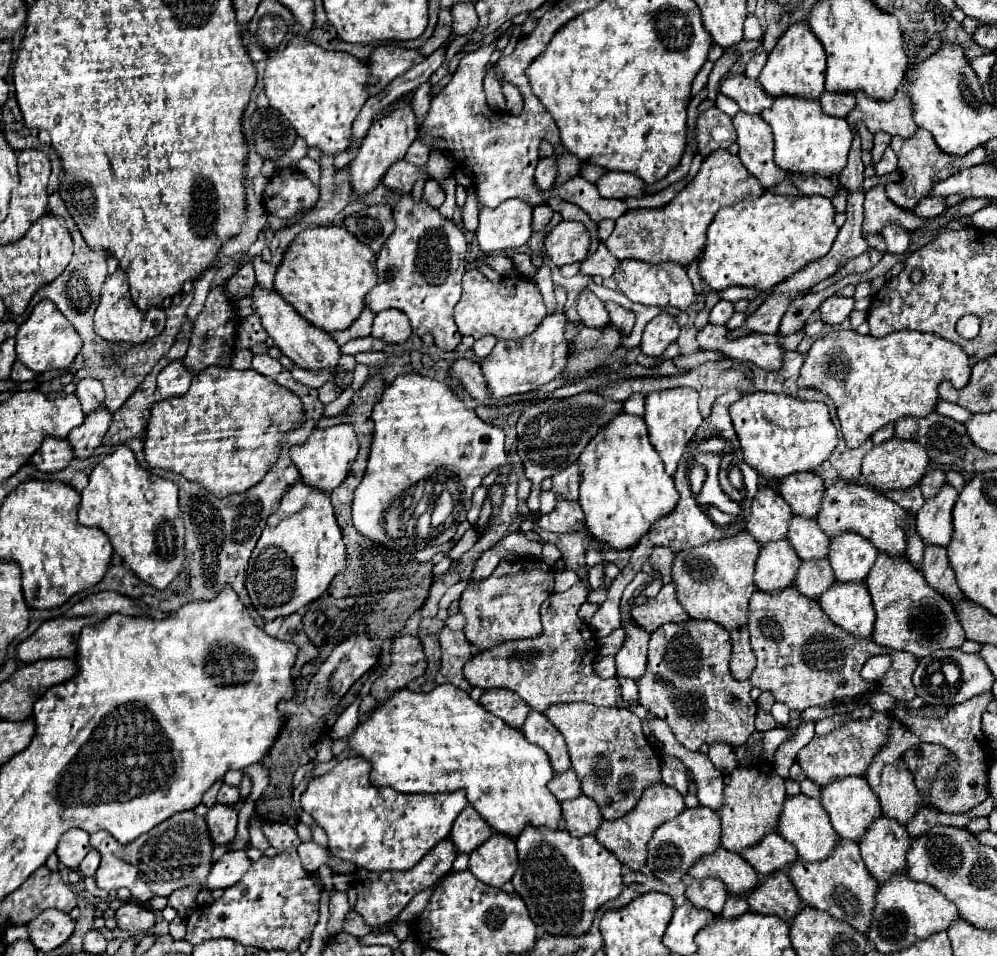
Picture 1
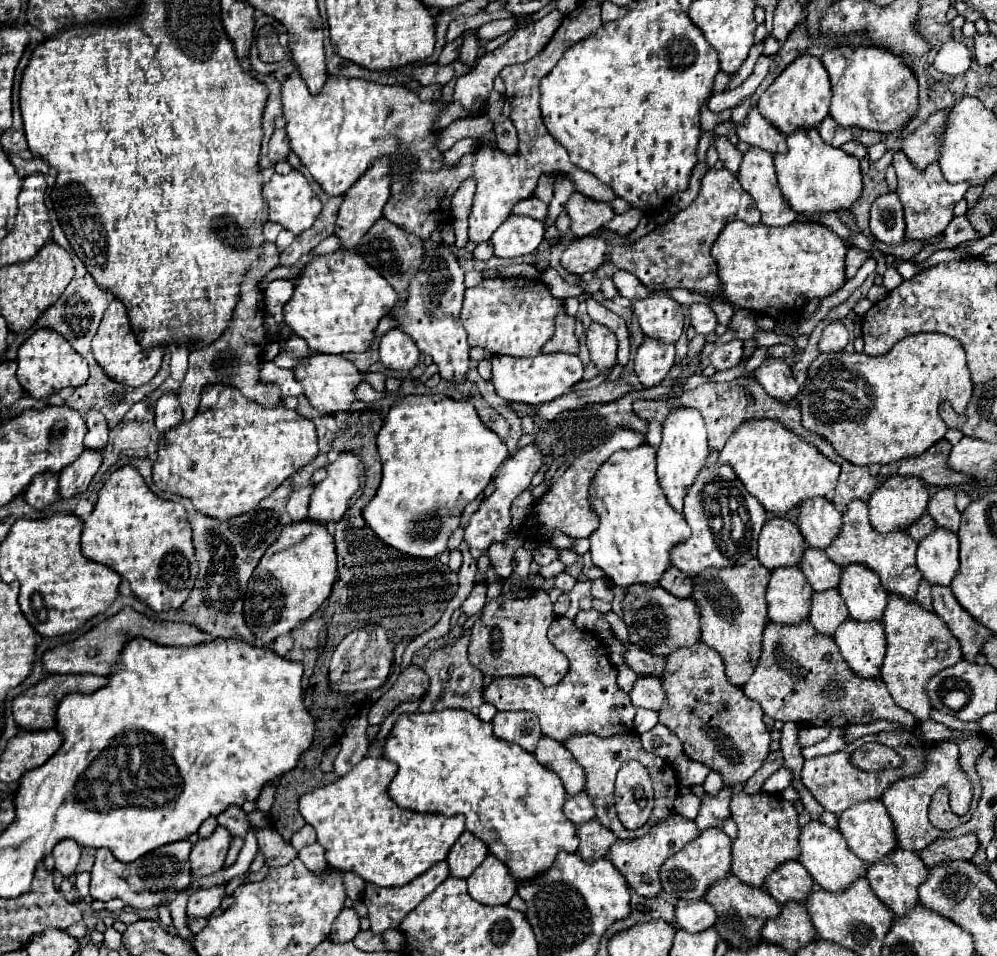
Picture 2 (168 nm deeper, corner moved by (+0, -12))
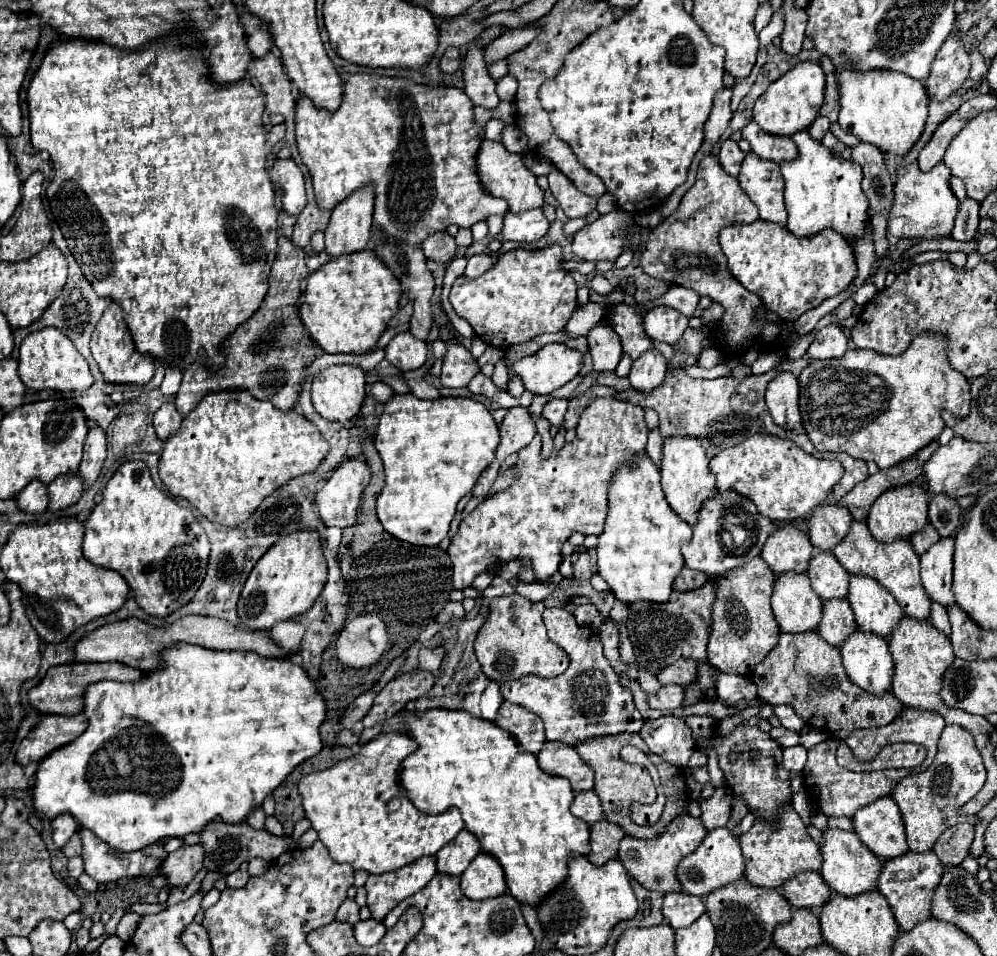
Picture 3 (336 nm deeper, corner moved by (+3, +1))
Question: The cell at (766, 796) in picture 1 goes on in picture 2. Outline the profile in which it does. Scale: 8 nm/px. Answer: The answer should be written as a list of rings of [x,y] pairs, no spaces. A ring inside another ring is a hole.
[[[737,792],[731,798],[731,816],[739,828],[737,838],[733,840],[733,862],[731,872],[745,884],[763,888],[765,876],[779,864],[787,860],[797,860],[797,810],[795,806],[781,798],[779,794],[765,792]]]

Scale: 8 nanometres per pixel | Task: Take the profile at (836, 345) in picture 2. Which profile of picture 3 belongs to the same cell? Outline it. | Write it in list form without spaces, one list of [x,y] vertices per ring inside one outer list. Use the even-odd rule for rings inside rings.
[[[826,325],[816,333],[814,343],[808,347],[810,361],[828,361],[838,359],[846,353],[848,339],[844,337],[842,329],[836,325]]]

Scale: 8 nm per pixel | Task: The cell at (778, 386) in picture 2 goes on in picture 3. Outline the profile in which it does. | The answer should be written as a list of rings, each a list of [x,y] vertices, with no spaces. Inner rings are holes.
[[[778,373],[776,379],[768,385],[766,403],[770,415],[778,427],[800,431],[802,419],[798,409],[798,381],[792,373]]]

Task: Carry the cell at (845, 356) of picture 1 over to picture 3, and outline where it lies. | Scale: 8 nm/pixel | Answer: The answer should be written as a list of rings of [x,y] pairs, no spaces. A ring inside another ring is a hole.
[[[924,333],[922,337],[918,337],[916,341],[910,343],[910,349],[906,349],[902,355],[896,355],[896,357],[892,357],[892,355],[878,355],[878,353],[868,351],[868,349],[848,349],[842,359],[810,363],[802,371],[802,375],[800,375],[800,413],[802,413],[802,423],[804,423],[804,429],[806,429],[806,435],[810,437],[814,447],[818,451],[844,451],[844,453],[848,453],[854,459],[874,461],[880,469],[888,469],[892,465],[898,465],[906,457],[912,457],[914,453],[924,449],[930,441],[936,441],[940,437],[942,429],[944,429],[944,421],[940,417],[942,409],[954,413],[956,417],[966,417],[970,413],[970,383],[958,371],[950,369],[950,363],[946,361],[944,347],[946,347],[946,339],[944,337],[938,337],[934,333]]]

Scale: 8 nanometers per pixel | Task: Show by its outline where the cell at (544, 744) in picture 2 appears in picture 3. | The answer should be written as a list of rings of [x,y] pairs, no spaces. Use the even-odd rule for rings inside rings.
[[[548,741],[538,755],[538,765],[550,775],[566,777],[576,793],[590,791],[594,787],[594,771],[580,759],[576,749],[570,749],[570,745]]]

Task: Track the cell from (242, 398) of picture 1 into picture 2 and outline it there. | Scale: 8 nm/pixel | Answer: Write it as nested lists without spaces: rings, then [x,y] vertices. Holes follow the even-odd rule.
[[[207,386],[201,392],[201,404],[197,414],[189,422],[167,430],[157,448],[157,460],[153,464],[153,482],[167,492],[185,496],[193,502],[195,510],[213,516],[217,520],[229,520],[245,514],[269,496],[285,478],[295,474],[301,466],[317,456],[315,426],[295,410],[277,404],[275,408],[263,408],[261,404],[245,398],[233,386]]]

